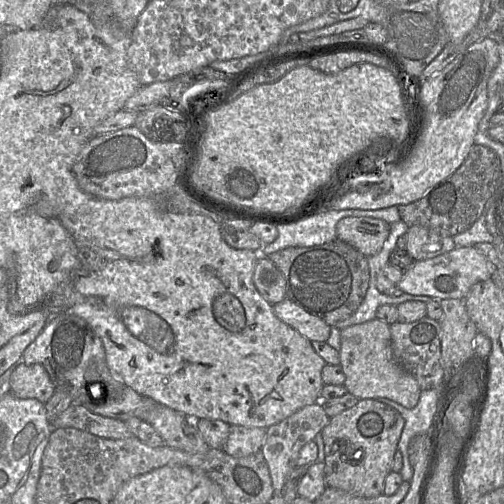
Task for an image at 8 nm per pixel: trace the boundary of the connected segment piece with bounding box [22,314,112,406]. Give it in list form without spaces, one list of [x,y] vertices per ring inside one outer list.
[[[60,314],[52,317],[42,332],[25,349],[22,360],[27,365],[41,364],[48,372],[50,379],[57,390],[66,391],[73,400],[73,404],[84,406],[90,402],[96,403],[104,399],[104,395],[91,398],[88,394],[93,394],[97,386],[102,384],[103,379],[109,379],[111,370],[106,362],[106,355],[101,338],[94,332],[91,326],[84,319],[72,314]]]

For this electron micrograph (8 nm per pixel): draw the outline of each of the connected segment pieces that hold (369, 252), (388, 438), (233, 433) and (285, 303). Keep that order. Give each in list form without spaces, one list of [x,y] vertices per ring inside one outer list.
[[[345,217],[337,223],[336,235],[338,240],[370,257],[381,251],[389,236],[390,225],[371,217]]]
[[[359,399],[352,408],[331,417],[321,431],[326,487],[366,498],[382,494],[404,424],[404,418],[396,409],[376,399]]]
[[[230,425],[230,433],[222,451],[233,457],[246,457],[258,452],[265,438],[266,429]]]
[[[286,298],[274,304],[273,311],[278,319],[309,341],[326,342],[330,336],[331,326],[292,300]]]

